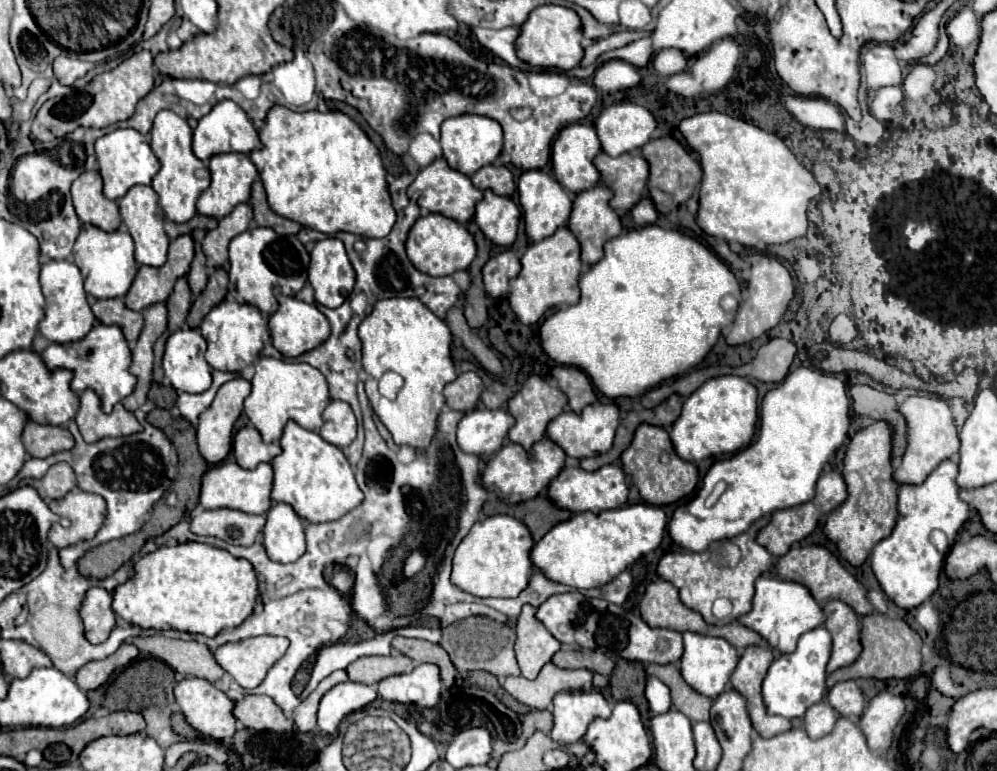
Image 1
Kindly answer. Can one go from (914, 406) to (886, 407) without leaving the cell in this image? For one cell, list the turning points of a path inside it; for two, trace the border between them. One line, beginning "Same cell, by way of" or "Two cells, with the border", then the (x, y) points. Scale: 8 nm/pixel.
Two cells, with the border (895, 469), (898, 469), (900, 467), (902, 456), (904, 455), (906, 448), (908, 447), (906, 417), (903, 417), (903, 414), (899, 413), (899, 404)

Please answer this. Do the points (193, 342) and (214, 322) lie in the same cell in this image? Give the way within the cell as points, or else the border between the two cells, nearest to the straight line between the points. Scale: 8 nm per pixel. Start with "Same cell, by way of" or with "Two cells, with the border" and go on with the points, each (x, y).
Two cells, with the border (199, 329), (204, 340), (207, 342), (204, 356), (211, 369)

